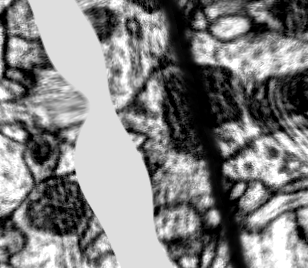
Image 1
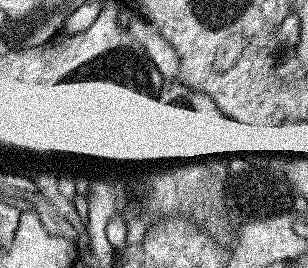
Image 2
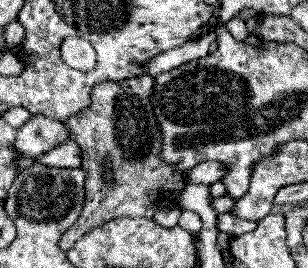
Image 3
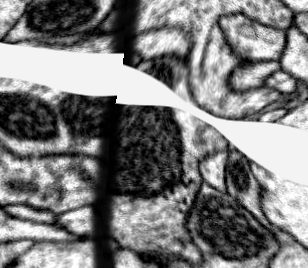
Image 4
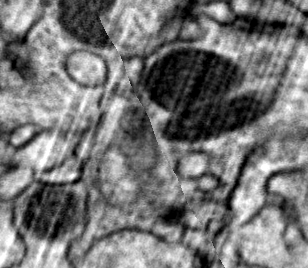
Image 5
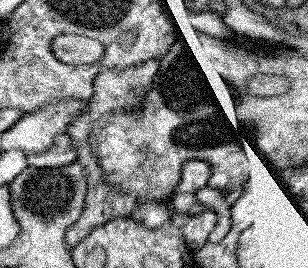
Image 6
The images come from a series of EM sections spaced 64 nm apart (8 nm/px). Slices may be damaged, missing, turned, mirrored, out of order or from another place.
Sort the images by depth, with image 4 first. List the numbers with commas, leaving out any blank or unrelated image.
4, 1, 2, 3, 5, 6

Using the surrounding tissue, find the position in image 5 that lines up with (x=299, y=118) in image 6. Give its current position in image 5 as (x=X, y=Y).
(x=301, y=96)

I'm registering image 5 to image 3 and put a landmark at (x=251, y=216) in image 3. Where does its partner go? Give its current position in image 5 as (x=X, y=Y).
(x=246, y=206)

